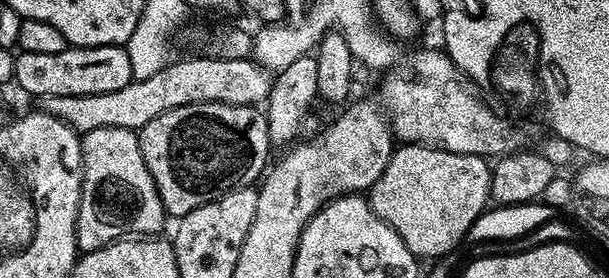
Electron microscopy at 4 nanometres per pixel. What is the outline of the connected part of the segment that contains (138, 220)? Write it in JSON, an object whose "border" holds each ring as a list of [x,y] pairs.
{"border":[[[104,127],[84,132],[81,140],[83,185],[77,214],[77,249],[84,253],[103,249],[109,243],[130,237],[157,237],[162,234],[167,212],[159,197],[159,189],[143,161],[141,140],[137,131],[122,127]]]}

